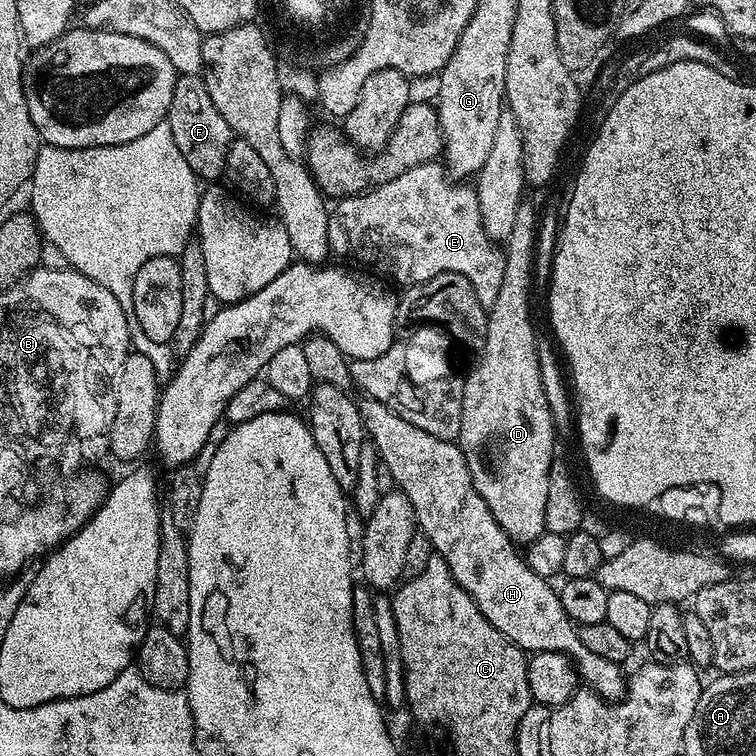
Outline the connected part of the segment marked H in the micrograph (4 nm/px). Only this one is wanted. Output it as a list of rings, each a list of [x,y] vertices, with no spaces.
[[[363,397],[359,401],[359,414],[363,420],[365,435],[375,445],[378,460],[381,465],[392,475],[392,480],[399,491],[410,498],[410,506],[414,506],[414,514],[419,531],[423,532],[425,538],[431,542],[435,555],[441,556],[446,566],[452,571],[452,576],[469,594],[474,602],[486,614],[486,618],[499,630],[504,637],[526,654],[544,651],[556,651],[558,654],[566,655],[576,665],[579,679],[591,691],[596,692],[602,699],[609,702],[623,700],[626,691],[626,672],[619,664],[610,662],[600,655],[586,650],[582,646],[582,638],[577,625],[573,624],[571,618],[562,610],[560,593],[555,587],[551,588],[545,577],[539,576],[533,568],[529,568],[523,555],[516,556],[517,545],[498,526],[498,522],[492,514],[486,502],[482,502],[482,496],[478,490],[474,490],[474,482],[470,478],[468,463],[455,441],[435,438],[413,426],[404,418],[399,418],[388,406],[376,399]]]

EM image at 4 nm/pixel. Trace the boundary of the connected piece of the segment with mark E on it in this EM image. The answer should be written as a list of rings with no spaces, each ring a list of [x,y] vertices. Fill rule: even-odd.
[[[443,163],[419,164],[413,168],[408,168],[406,174],[398,174],[398,178],[385,184],[378,184],[375,188],[360,193],[359,196],[343,197],[337,204],[340,205],[331,209],[328,218],[328,247],[335,255],[337,252],[340,256],[349,256],[350,259],[357,260],[358,263],[365,264],[366,267],[373,268],[374,271],[381,272],[382,275],[389,276],[392,280],[397,280],[400,286],[421,284],[443,272],[462,274],[468,279],[470,286],[474,286],[474,290],[478,294],[478,302],[490,306],[498,298],[498,290],[502,290],[502,276],[506,274],[505,249],[497,241],[491,240],[482,226],[482,214],[480,213],[475,187],[468,182],[457,182],[448,175]]]

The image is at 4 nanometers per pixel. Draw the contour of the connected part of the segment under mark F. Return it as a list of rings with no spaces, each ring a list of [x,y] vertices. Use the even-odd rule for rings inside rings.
[[[177,75],[174,98],[170,98],[170,110],[166,122],[170,126],[170,134],[174,134],[174,146],[182,150],[182,158],[186,158],[190,170],[194,170],[194,174],[201,181],[219,181],[224,174],[226,154],[230,150],[234,134],[226,118],[218,114],[218,106],[214,106],[210,90],[206,90],[203,75]]]

